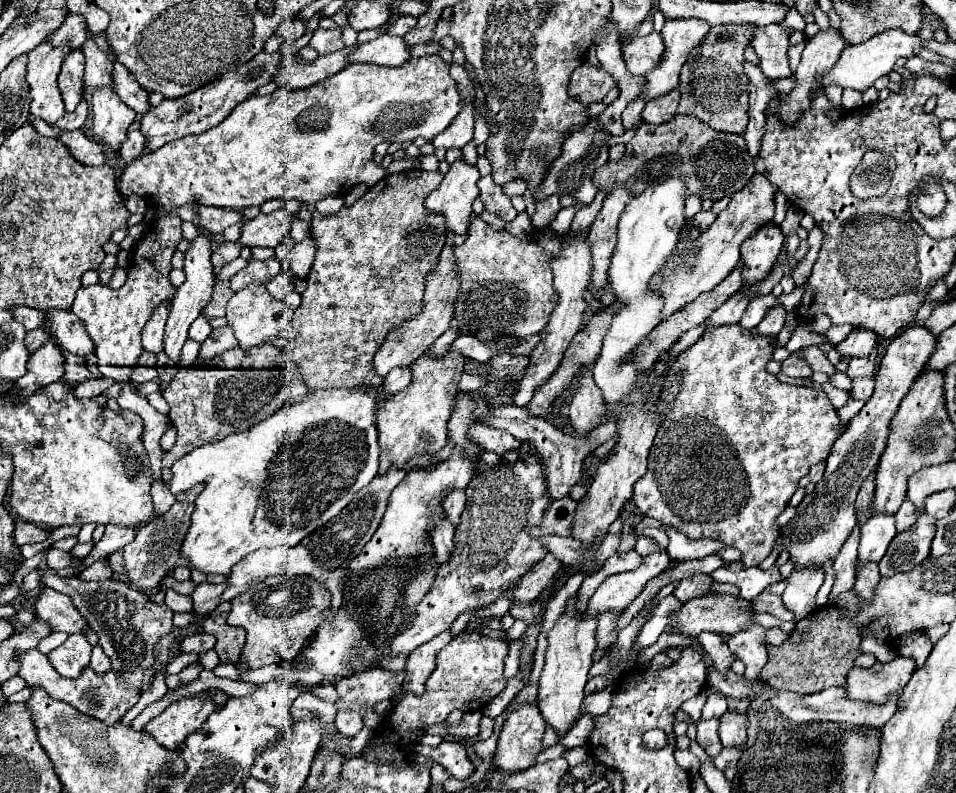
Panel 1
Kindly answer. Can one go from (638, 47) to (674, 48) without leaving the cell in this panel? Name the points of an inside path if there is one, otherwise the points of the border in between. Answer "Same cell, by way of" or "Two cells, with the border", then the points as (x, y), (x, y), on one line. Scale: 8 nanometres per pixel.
Two cells, with the border (646, 76), (651, 70), (654, 70), (654, 67), (658, 66), (658, 63), (661, 63), (662, 55), (664, 54), (665, 43), (663, 37), (660, 34)

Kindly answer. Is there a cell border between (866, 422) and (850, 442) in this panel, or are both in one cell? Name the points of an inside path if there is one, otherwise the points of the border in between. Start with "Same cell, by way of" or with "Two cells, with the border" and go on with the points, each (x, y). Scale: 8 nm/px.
Same cell, by way of (856, 432)

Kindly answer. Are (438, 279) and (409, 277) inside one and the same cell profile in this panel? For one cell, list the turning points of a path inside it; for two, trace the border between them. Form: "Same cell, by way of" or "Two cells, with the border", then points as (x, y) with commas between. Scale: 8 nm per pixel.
Two cells, with the border (394, 330), (399, 329), (405, 322), (421, 314), (424, 304), (426, 279), (433, 272), (434, 267), (437, 267), (439, 256), (447, 240), (448, 231)

